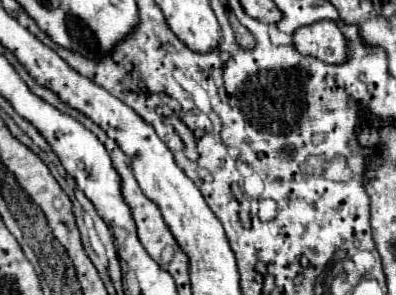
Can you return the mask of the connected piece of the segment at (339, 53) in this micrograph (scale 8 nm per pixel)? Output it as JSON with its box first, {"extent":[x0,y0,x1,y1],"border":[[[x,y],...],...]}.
{"extent":[293,19,347,65],"border":[[[329,19],[297,29],[293,43],[303,55],[317,57],[325,63],[341,65],[347,61],[347,39],[337,23]]]}

